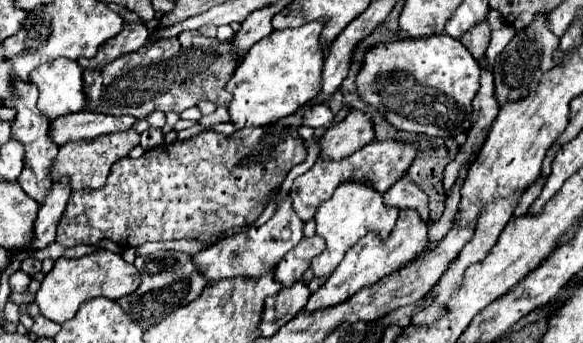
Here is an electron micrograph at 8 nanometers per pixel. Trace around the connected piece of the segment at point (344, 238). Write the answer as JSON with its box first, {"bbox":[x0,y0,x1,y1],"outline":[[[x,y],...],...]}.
{"bbox":[311,183,399,279],"outline":[[[343,183],[343,185],[339,185],[339,189],[335,189],[333,197],[329,201],[325,201],[315,213],[317,235],[325,239],[327,247],[323,253],[313,257],[313,261],[311,261],[313,275],[327,279],[337,269],[343,255],[367,233],[375,233],[385,241],[387,233],[391,233],[391,229],[395,227],[397,215],[399,215],[399,211],[385,207],[381,193],[371,189],[371,185],[367,185],[367,183]]]}

